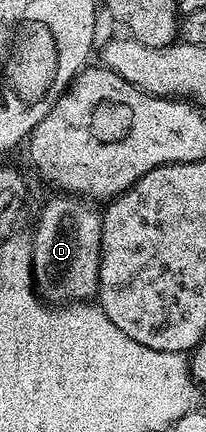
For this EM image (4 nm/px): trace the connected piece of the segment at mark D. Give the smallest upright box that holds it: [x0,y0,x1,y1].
[32,195,102,303]

